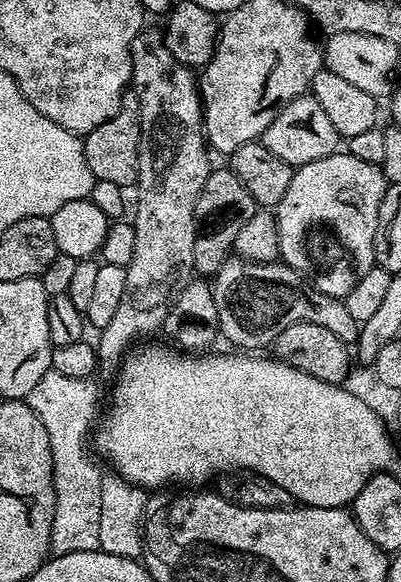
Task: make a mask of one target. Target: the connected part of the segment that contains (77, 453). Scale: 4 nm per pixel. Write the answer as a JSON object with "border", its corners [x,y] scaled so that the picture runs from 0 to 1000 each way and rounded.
{"border":[[[125,636],[100,648],[65,684],[92,718],[120,742],[130,770],[132,840],[140,871],[130,895],[125,945],[137,954],[249,942],[257,804],[242,799],[222,751],[239,720],[239,692],[249,675],[237,649],[172,649]]]}

